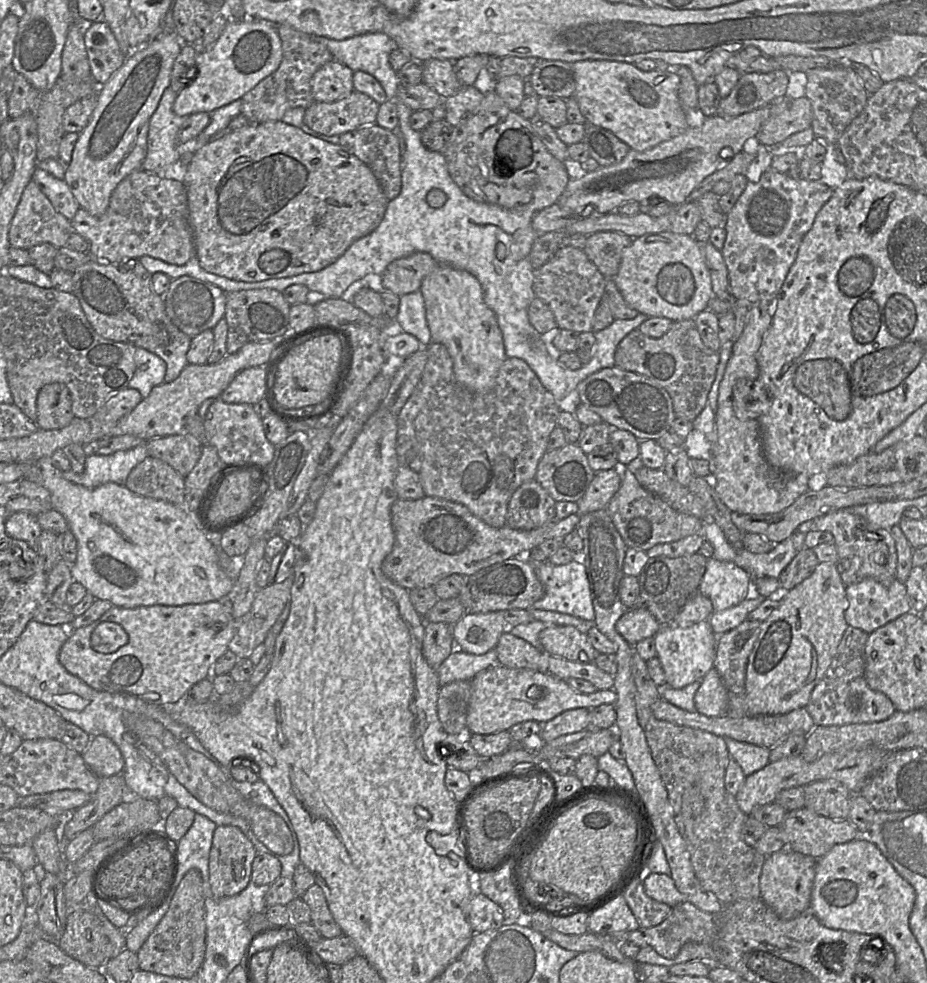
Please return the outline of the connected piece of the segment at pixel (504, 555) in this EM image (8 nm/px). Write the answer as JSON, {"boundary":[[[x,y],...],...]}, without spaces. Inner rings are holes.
{"boundary":[[[426,495],[421,499],[397,499],[392,504],[390,513],[395,540],[391,552],[381,564],[381,570],[389,580],[408,591],[434,587],[440,580],[452,574],[469,577],[483,568],[514,558],[523,551],[530,551],[545,540],[563,539],[577,528],[581,516],[571,514],[533,530],[516,530],[507,525],[493,528],[460,503]]]}

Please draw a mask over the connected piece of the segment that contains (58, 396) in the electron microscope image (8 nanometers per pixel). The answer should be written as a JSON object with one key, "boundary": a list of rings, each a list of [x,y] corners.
{"boundary":[[[61,383],[47,384],[36,399],[36,425],[41,430],[55,430],[67,426],[73,419],[71,396]]]}

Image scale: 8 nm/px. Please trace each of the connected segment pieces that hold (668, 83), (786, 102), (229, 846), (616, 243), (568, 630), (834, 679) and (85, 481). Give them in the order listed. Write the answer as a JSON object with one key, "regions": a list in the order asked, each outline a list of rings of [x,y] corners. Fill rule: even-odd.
{"regions":[[[[583,60],[572,63],[575,79],[573,98],[586,124],[606,129],[630,149],[644,152],[681,133],[689,126],[678,99],[680,78],[669,71],[641,71],[634,64]]],[[[782,97],[770,104],[770,112],[753,138],[764,145],[776,145],[789,136],[812,128],[813,111],[808,98]]],[[[217,826],[213,833],[209,854],[209,883],[215,898],[236,895],[243,891],[251,881],[252,862],[256,849],[249,838],[236,826]]],[[[597,232],[587,236],[583,251],[606,279],[613,278],[618,273],[622,251],[632,240],[620,232]]],[[[548,625],[541,631],[539,639],[544,652],[550,656],[560,657],[572,662],[594,663],[600,654],[590,643],[587,632],[581,632],[574,626]]],[[[848,626],[830,667],[812,691],[807,711],[816,726],[844,726],[849,724],[881,722],[896,711],[891,700],[872,690],[865,679],[865,648],[869,634]]],[[[142,443],[110,455],[87,456],[83,473],[76,474],[70,470],[62,472],[61,475],[64,479],[87,488],[107,482],[124,485],[131,470],[148,456],[146,444]]]]}

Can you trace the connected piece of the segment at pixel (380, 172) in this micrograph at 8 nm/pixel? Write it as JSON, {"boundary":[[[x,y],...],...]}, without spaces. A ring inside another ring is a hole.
{"boundary":[[[374,123],[346,132],[339,137],[339,144],[372,170],[389,200],[400,194],[402,189],[402,137],[398,131],[391,131]]]}

